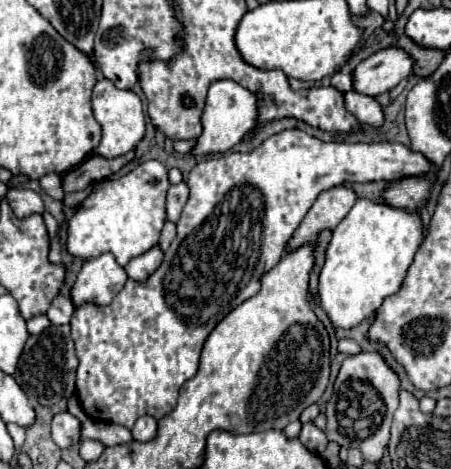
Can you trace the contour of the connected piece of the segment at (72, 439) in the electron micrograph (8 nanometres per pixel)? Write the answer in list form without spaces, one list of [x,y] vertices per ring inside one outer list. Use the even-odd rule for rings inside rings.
[[[69,411],[55,415],[51,423],[51,437],[61,449],[67,449],[79,443],[81,441],[81,421],[73,417]]]

